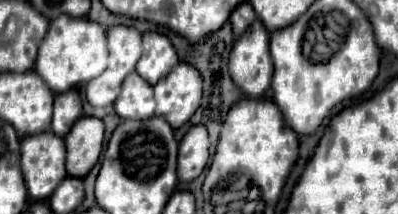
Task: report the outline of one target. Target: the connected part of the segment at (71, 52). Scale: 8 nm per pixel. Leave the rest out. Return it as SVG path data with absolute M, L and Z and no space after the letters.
M59 16L49 24L49 32L39 46L35 72L55 94L81 88L107 68L107 28L87 18Z

